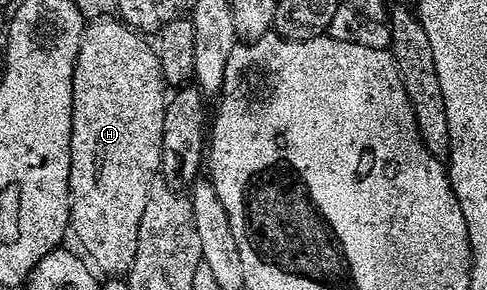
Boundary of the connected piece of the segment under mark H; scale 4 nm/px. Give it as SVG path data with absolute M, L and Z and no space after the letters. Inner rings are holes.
M100 19L92 21L84 28L83 38L77 51L75 60L75 70L71 80L71 154L69 155L69 183L67 184L67 196L71 203L71 219L69 222L70 232L75 233L79 240L79 245L84 249L86 260L100 274L119 273L131 268L133 255L135 254L135 232L139 229L139 220L145 207L147 198L147 189L152 181L156 180L157 174L161 169L161 158L163 156L163 106L165 97L159 93L158 72L159 60L155 57L154 48L143 41L136 30L127 28L122 21L118 19Z

